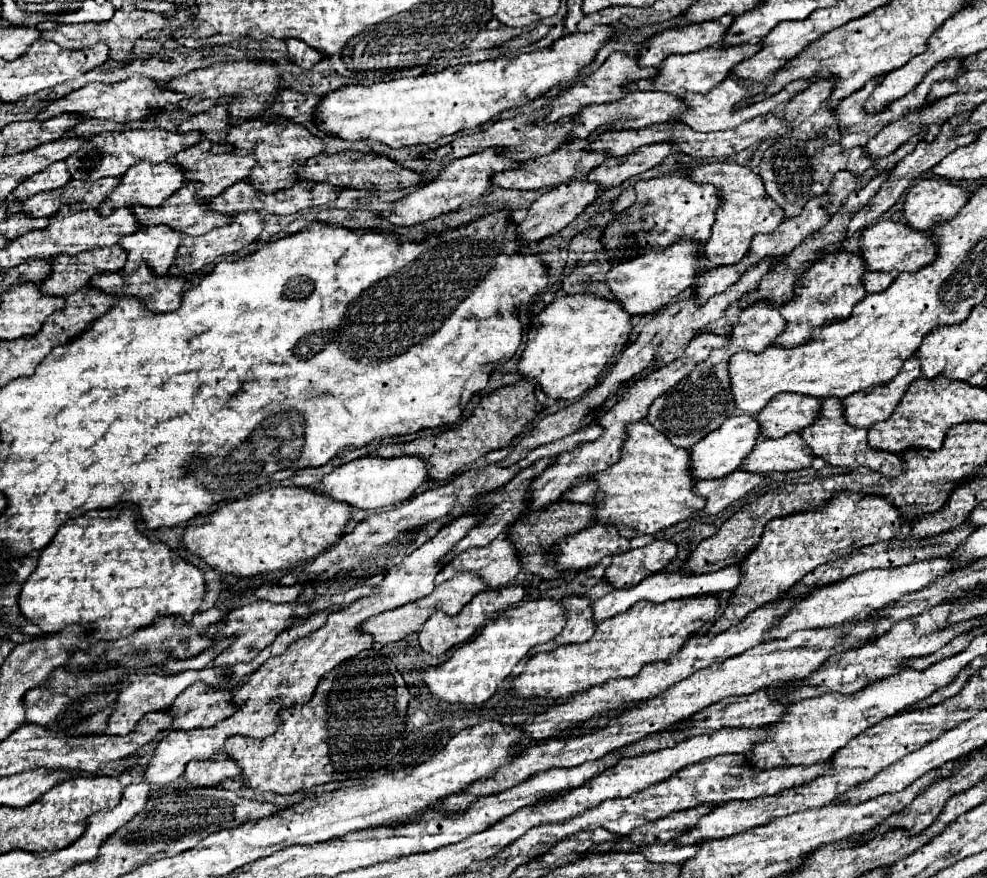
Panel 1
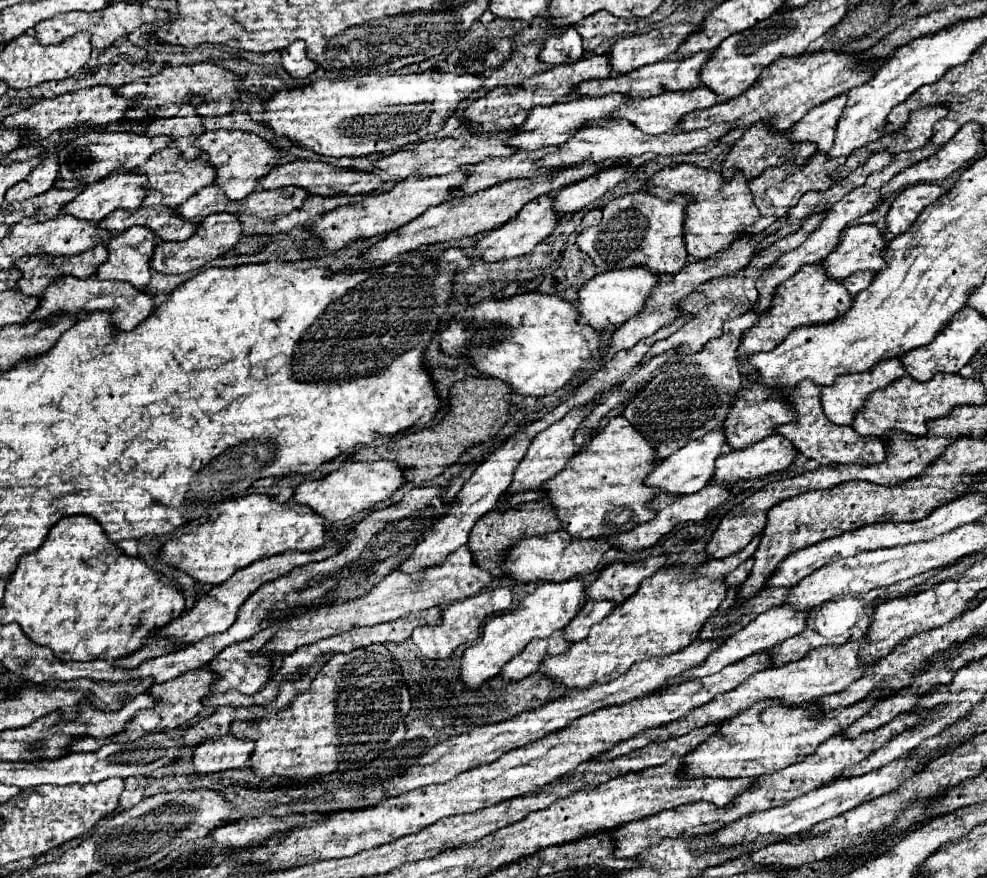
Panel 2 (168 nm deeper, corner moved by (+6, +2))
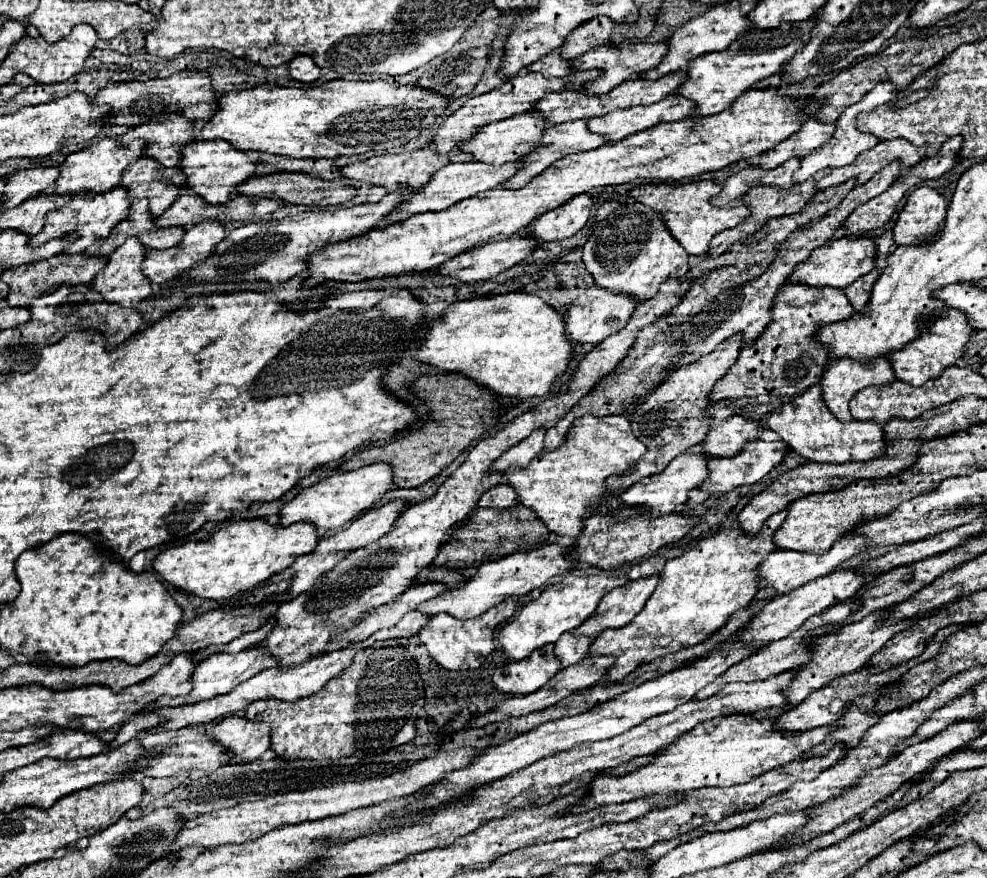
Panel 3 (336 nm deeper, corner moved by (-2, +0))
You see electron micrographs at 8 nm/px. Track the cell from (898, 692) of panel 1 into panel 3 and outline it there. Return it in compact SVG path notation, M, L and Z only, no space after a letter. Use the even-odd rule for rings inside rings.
M736 713L726 717L716 717L708 723L700 723L680 739L668 745L664 751L658 753L654 763L640 767L624 777L612 777L602 775L592 781L592 789L588 799L574 809L574 813L588 811L600 805L610 803L626 803L634 801L638 797L648 795L668 795L668 793L688 793L700 787L728 787L728 785L740 785L748 783L754 777L784 767L786 763L792 763L802 757L802 753L808 753L812 747L822 743L832 731L836 731L836 725L818 727L810 731L780 731L774 727L764 727L764 719L756 719L750 713Z

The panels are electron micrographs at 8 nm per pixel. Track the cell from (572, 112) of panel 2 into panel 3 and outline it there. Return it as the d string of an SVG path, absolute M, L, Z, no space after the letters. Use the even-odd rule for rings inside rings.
M528 111L524 115L514 115L510 119L488 123L470 141L460 143L458 147L464 153L472 153L476 161L502 165L502 163L508 163L508 161L518 161L520 157L524 157L524 155L532 153L534 149L538 149L540 147L540 139L544 135L544 127L546 127L544 115L540 115L540 111Z

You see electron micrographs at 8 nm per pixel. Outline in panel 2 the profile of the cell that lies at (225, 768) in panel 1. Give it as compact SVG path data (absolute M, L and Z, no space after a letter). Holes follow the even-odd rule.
M226 733L218 739L206 739L194 749L194 767L198 773L214 773L244 767L254 751L252 739L238 739Z

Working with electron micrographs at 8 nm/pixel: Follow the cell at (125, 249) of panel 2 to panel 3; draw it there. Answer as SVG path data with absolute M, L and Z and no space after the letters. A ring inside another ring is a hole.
M126 239L110 257L104 271L96 275L92 287L98 293L110 293L112 289L124 287L142 287L148 289L152 283L142 273L142 261L146 257L144 247L138 239Z

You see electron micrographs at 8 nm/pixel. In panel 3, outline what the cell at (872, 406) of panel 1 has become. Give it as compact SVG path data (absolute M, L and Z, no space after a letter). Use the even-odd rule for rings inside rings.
M880 357L880 359L872 359L870 363L856 363L852 359L840 359L838 363L828 363L828 369L824 371L822 375L822 395L824 395L824 403L828 405L828 409L834 413L836 419L840 419L842 423L848 423L852 421L852 415L850 415L850 399L866 389L866 387L874 387L874 385L888 385L896 381L896 373L892 371L892 363L886 359L886 357Z

